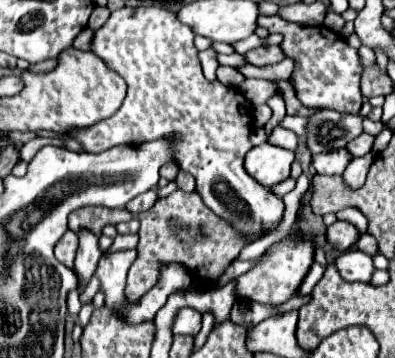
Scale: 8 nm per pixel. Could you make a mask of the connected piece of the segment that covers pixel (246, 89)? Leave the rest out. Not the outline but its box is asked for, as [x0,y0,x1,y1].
[240,78,280,105]

